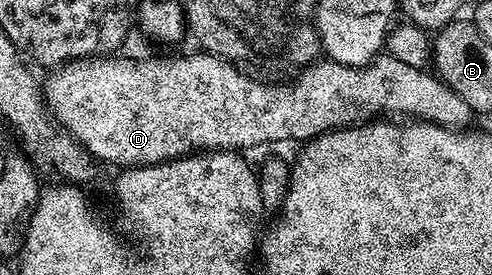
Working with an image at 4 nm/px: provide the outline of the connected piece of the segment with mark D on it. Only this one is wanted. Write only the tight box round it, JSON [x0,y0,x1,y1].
[43,53,475,169]

